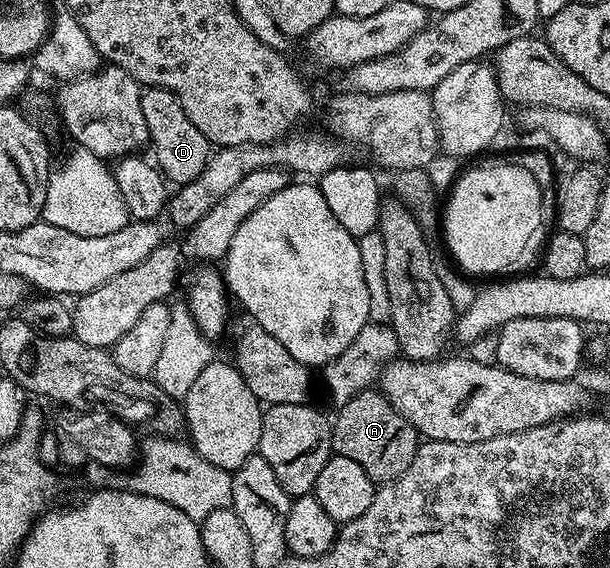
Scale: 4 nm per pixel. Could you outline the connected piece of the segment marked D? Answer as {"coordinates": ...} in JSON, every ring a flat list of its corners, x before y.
{"coordinates":[[150,87,141,90,142,117,146,117,148,130,147,142,152,143,154,162,160,168,161,175,169,184,183,185,194,181,206,169,210,158,210,144,202,137,198,125,186,117,186,109,182,109,182,101,165,87]]}

